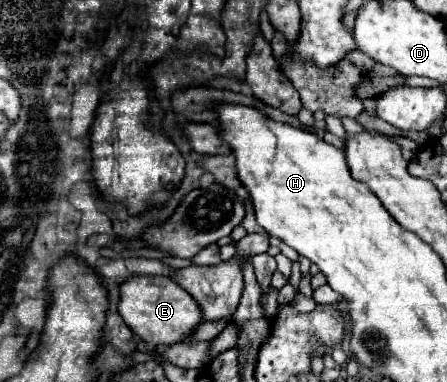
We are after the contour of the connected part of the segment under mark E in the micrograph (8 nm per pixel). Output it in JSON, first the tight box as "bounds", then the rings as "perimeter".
{"bounds":[118,275,204,347],"perimeter":[[[134,275],[120,287],[122,299],[118,305],[120,315],[124,317],[126,325],[152,347],[156,345],[176,345],[190,339],[200,323],[204,323],[202,311],[192,295],[184,291],[178,283],[170,277],[156,277],[156,275]]]}

